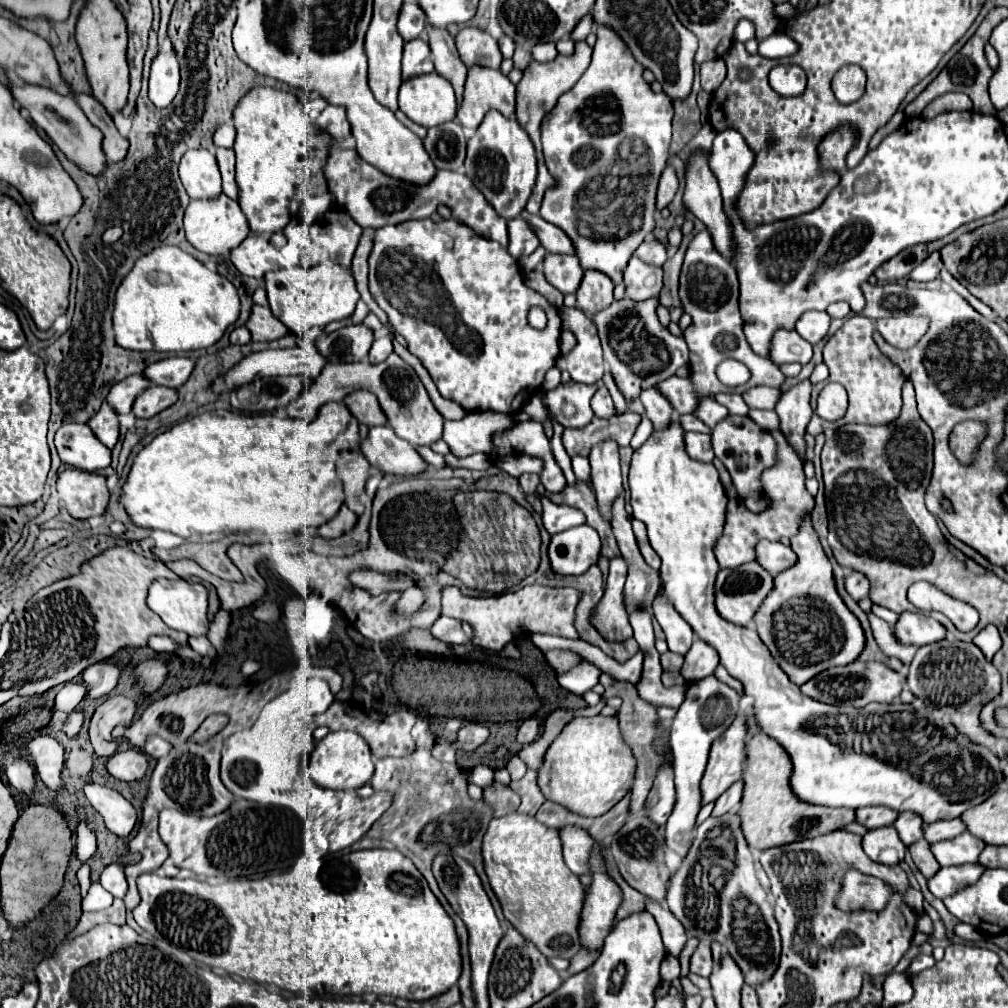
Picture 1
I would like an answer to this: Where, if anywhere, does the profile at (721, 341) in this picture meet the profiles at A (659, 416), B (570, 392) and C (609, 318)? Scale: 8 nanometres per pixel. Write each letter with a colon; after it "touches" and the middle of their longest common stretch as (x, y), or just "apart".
A: touches (666, 399)
B: apart
C: touches (688, 349)

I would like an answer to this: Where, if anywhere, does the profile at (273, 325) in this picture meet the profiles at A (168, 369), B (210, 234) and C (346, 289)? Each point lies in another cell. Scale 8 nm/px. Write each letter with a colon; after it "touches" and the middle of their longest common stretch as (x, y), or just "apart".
A: apart
B: apart
C: touches (278, 319)

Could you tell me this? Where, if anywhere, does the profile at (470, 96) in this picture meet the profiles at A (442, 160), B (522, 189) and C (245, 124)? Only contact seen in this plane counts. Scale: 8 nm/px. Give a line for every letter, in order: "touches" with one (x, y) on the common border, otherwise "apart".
A: touches (460, 124)
B: touches (497, 111)
C: apart

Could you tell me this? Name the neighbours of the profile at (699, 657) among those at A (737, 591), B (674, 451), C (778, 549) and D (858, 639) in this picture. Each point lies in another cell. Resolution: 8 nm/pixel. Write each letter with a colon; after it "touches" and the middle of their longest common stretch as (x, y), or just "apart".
A: apart
B: touches (709, 645)
C: apart
D: apart

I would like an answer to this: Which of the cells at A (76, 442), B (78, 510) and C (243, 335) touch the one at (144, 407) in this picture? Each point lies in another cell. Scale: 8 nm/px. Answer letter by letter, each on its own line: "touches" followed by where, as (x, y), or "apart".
A: apart
B: apart
C: apart

